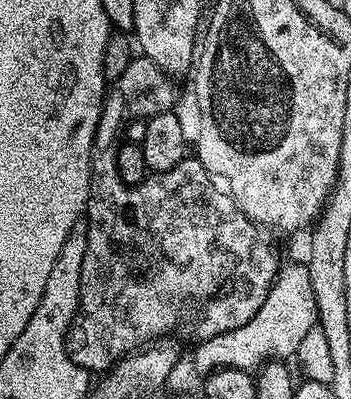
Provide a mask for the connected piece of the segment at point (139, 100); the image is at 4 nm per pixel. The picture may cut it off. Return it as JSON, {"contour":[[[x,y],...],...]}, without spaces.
{"contour":[[[142,55],[132,56],[131,62],[125,71],[116,81],[110,82],[109,88],[106,90],[103,99],[103,110],[99,116],[97,123],[97,131],[93,135],[93,147],[91,148],[91,194],[87,200],[87,211],[85,220],[87,223],[87,246],[85,247],[85,263],[81,263],[81,291],[79,292],[79,309],[77,316],[70,329],[67,330],[67,354],[73,359],[73,363],[80,365],[82,369],[88,371],[106,371],[119,360],[129,353],[142,350],[144,347],[152,344],[156,339],[166,338],[174,329],[179,329],[178,336],[180,338],[188,337],[192,343],[200,343],[207,339],[211,339],[215,335],[221,335],[227,331],[233,331],[245,325],[253,315],[257,313],[262,303],[257,299],[259,293],[249,291],[243,293],[249,299],[229,299],[231,295],[239,295],[235,293],[235,289],[227,289],[229,293],[225,295],[225,299],[221,299],[223,295],[221,289],[211,289],[207,291],[207,283],[197,283],[197,275],[195,275],[195,160],[194,156],[188,155],[183,158],[181,163],[177,163],[177,167],[173,167],[173,171],[165,171],[164,173],[151,173],[139,185],[126,185],[117,175],[117,151],[121,144],[121,138],[124,136],[128,121],[133,119],[148,118],[154,113],[165,113],[172,108],[171,105],[175,101],[175,85],[172,74],[166,73],[161,67],[157,67],[157,63],[153,63],[147,57]]]}

